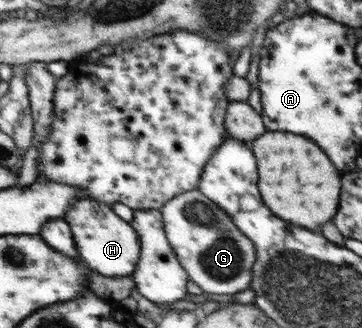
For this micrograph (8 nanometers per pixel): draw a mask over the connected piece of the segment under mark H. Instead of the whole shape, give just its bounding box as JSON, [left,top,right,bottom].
[65,198,142,277]

